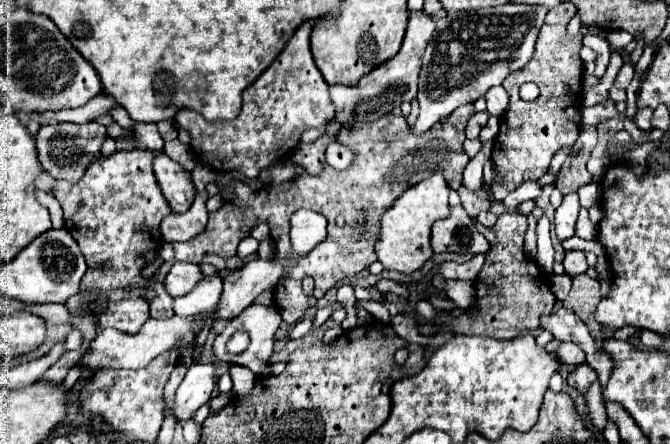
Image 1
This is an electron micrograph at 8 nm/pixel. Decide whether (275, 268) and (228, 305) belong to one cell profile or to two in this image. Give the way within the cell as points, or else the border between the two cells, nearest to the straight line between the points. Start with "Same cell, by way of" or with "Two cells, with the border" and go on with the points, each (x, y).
Same cell, by way of (269, 268)

